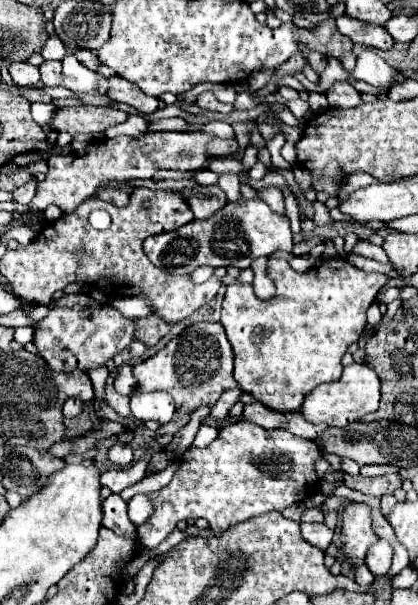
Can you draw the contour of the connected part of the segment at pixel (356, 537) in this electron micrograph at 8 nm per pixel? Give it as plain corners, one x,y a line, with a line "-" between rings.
348,503
342,513
343,560
354,571
354,581
362,587
374,583
374,575
368,571
365,556
368,547
378,539
370,527
370,509
362,503

